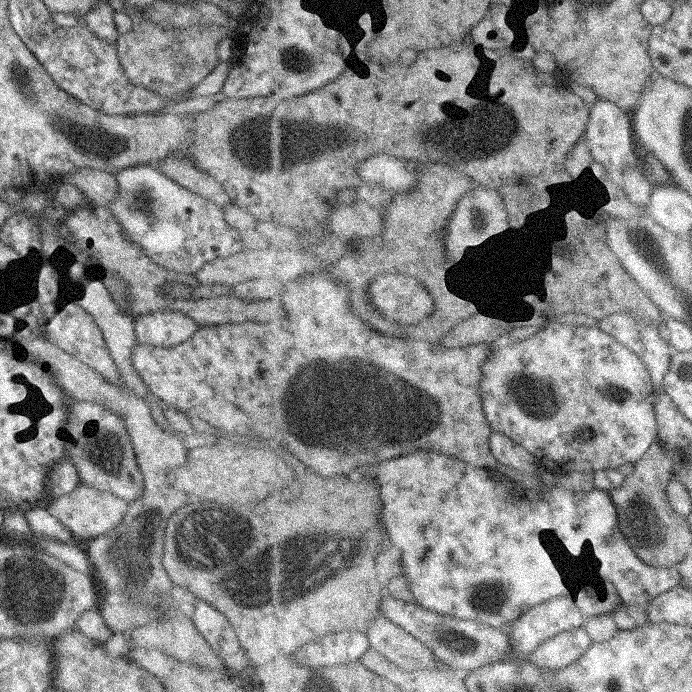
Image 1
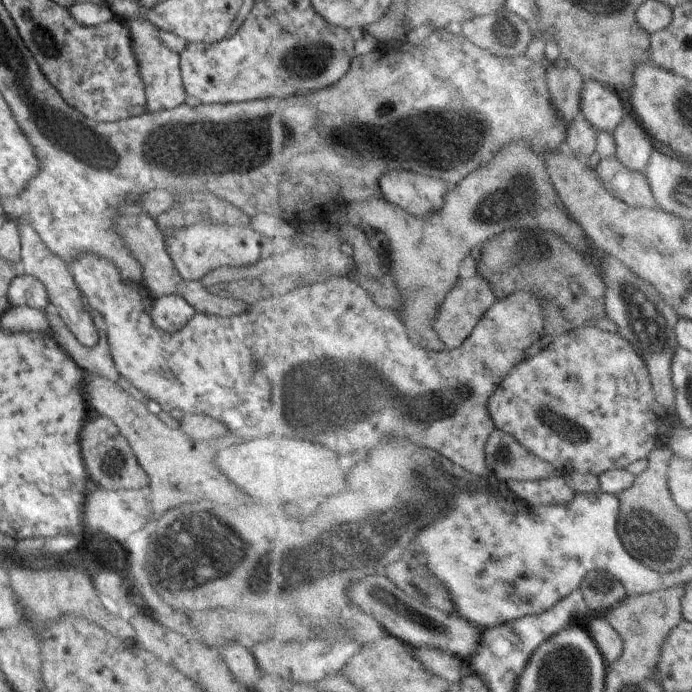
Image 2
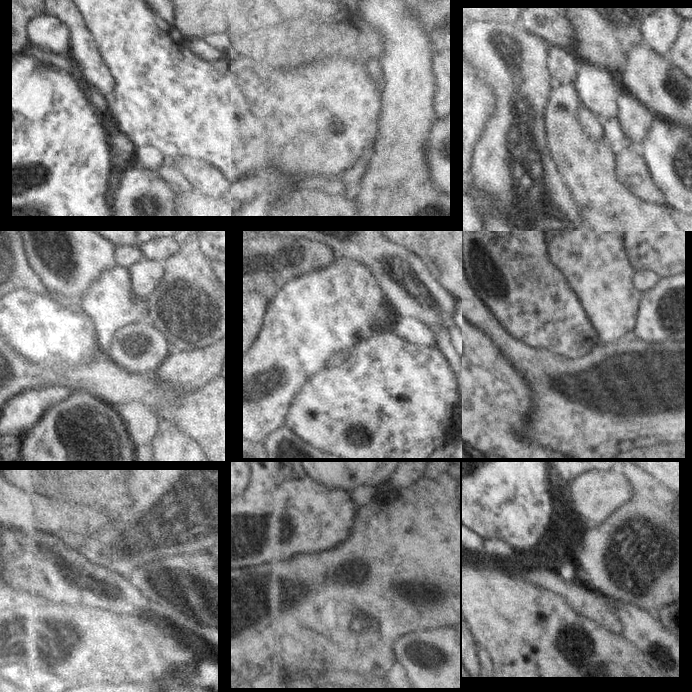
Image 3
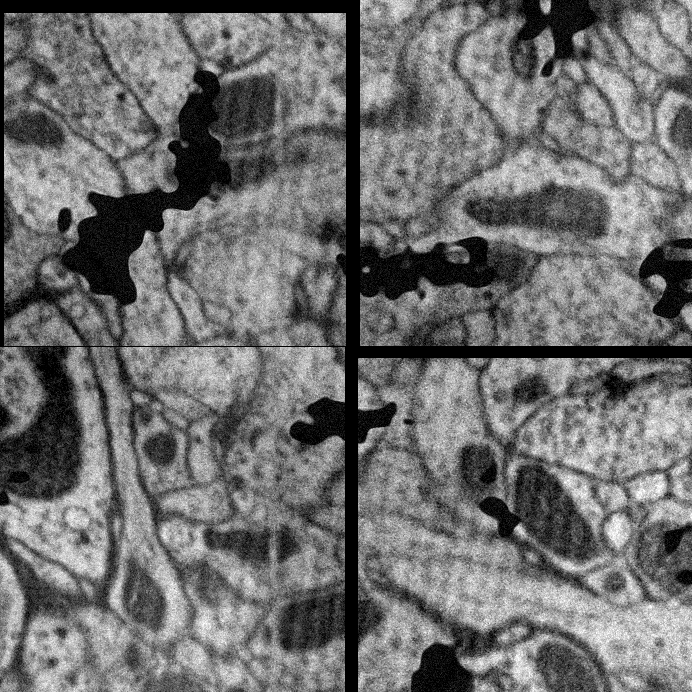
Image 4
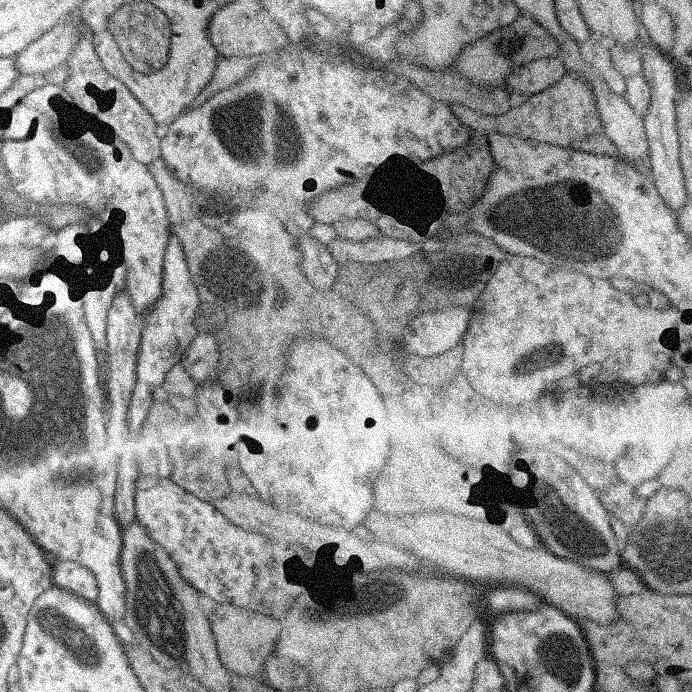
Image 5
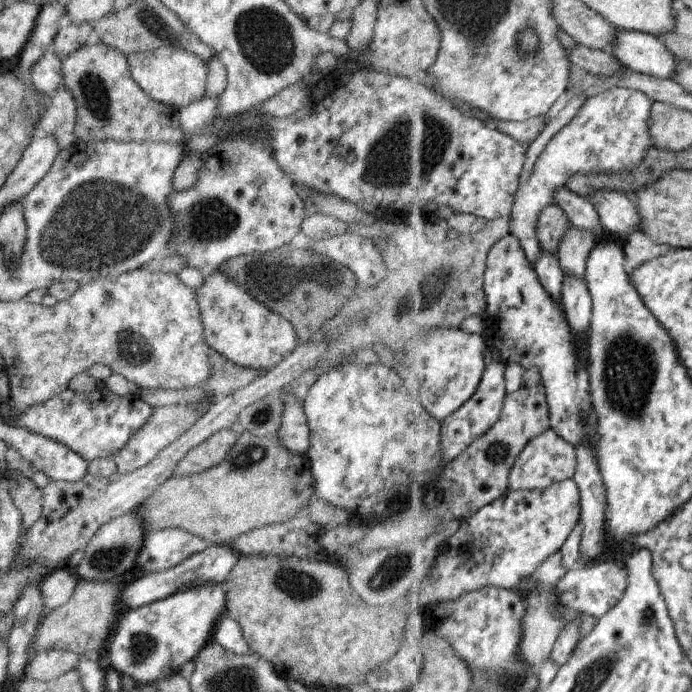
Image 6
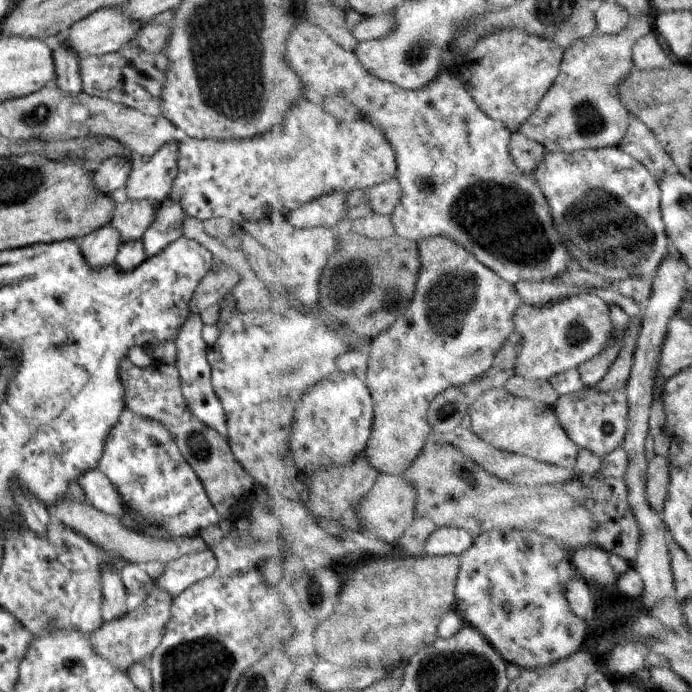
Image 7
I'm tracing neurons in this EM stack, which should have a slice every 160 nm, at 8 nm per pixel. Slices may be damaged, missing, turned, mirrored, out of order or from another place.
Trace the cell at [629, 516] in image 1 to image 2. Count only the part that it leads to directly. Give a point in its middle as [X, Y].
[655, 530]

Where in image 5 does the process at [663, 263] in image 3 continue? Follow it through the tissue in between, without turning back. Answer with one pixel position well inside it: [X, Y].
[240, 30]

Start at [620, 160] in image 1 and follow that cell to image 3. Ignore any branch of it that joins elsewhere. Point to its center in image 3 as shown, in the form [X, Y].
[596, 88]

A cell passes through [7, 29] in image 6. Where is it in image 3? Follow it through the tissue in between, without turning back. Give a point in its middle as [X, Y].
[662, 29]

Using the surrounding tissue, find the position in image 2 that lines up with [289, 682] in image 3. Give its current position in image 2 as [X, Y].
[291, 225]

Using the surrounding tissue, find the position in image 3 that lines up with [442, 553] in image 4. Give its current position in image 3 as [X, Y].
[186, 550]

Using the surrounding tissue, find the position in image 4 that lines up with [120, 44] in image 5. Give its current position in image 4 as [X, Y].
[131, 55]

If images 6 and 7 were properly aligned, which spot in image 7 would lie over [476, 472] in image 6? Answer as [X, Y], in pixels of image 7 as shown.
[215, 472]

